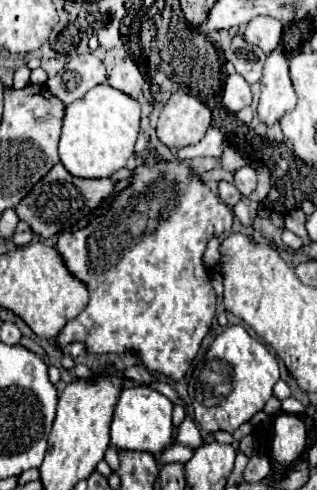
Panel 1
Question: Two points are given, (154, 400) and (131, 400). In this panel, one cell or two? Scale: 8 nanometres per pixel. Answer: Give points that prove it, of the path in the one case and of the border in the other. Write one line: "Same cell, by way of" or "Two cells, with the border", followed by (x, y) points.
Same cell, by way of (143, 403)

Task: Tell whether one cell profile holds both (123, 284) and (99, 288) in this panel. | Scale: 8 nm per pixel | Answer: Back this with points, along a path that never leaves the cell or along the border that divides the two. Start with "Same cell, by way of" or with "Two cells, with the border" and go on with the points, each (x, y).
Same cell, by way of (109, 279)

